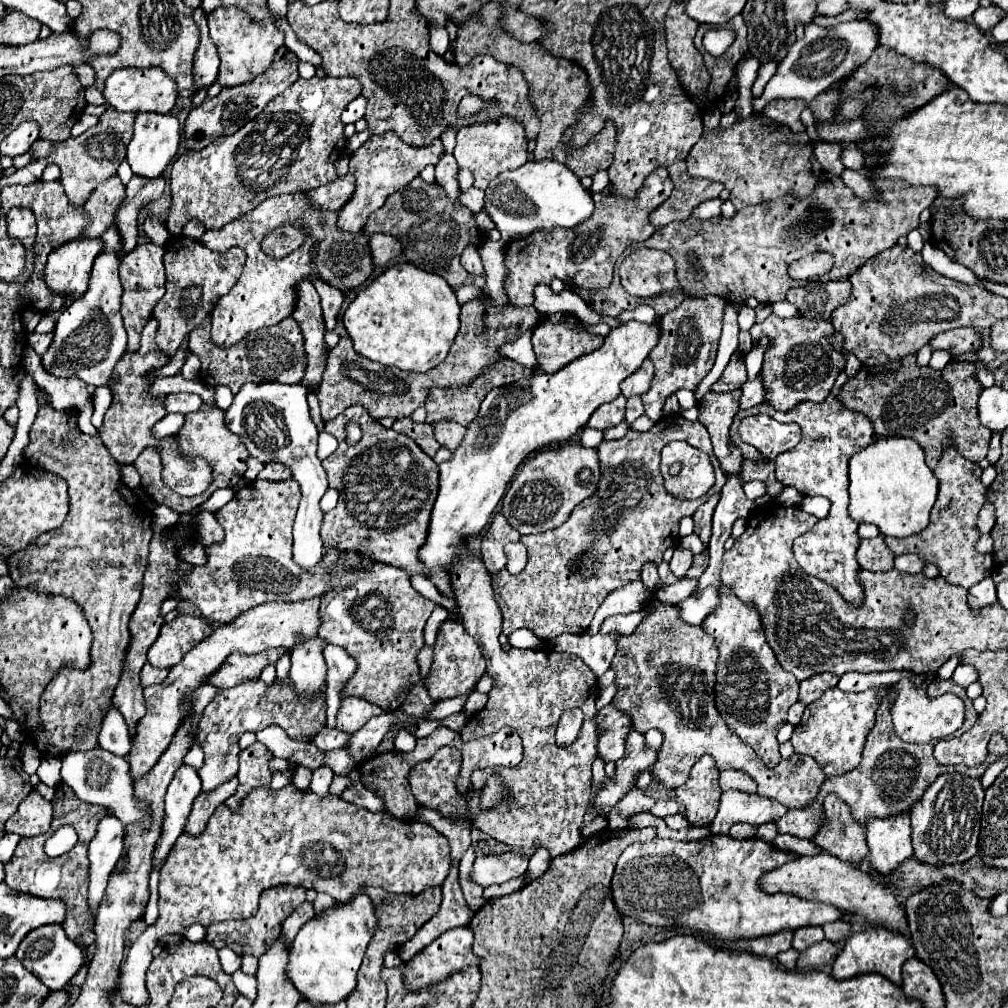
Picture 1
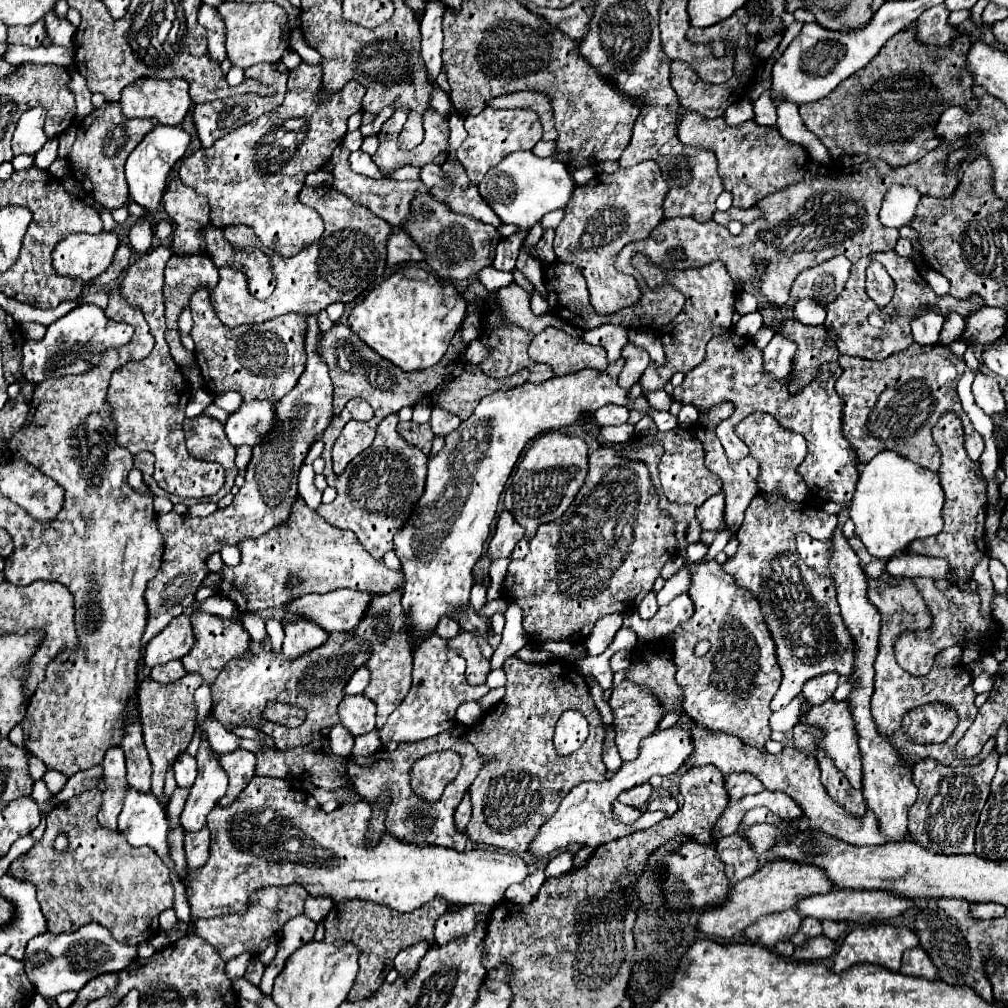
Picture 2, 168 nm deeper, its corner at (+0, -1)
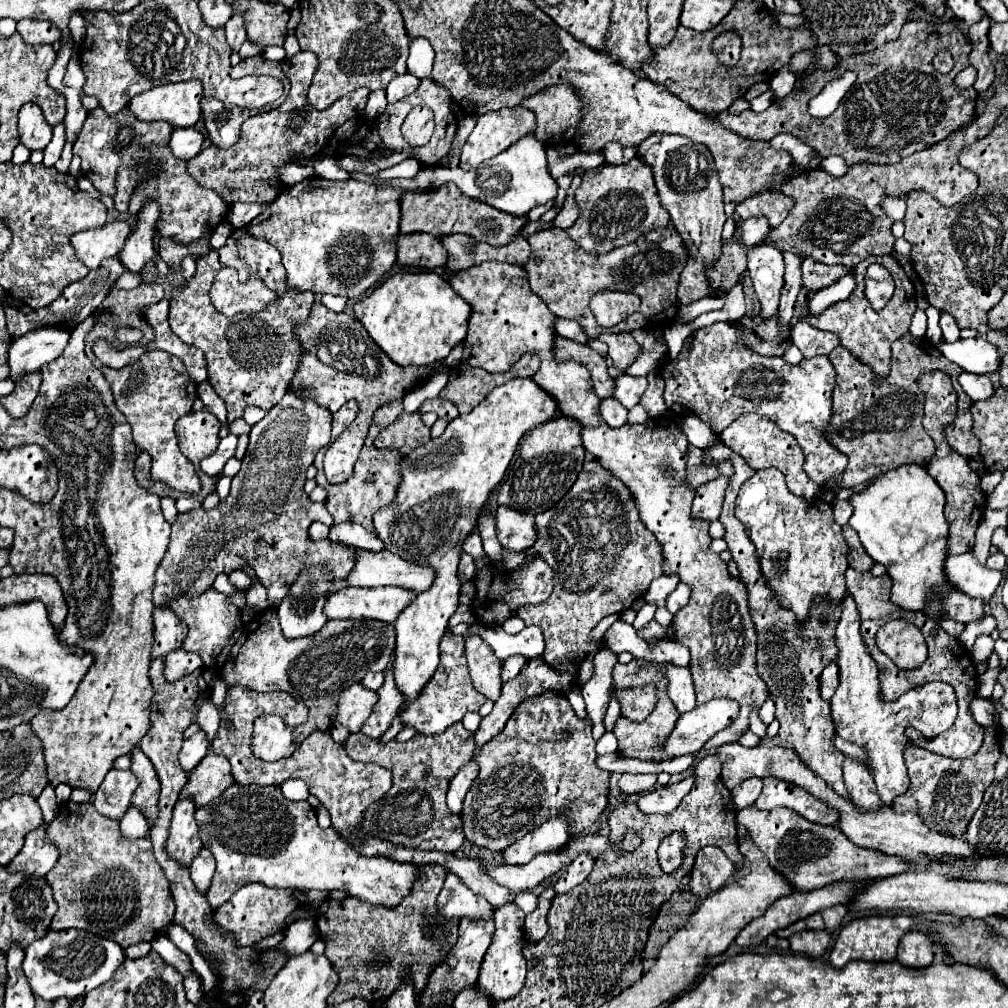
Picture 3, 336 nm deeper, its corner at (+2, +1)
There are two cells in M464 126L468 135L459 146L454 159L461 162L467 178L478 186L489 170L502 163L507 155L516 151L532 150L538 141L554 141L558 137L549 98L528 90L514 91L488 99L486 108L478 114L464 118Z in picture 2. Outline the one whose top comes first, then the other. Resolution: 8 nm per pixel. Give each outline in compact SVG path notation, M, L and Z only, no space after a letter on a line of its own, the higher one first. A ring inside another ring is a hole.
M528 90L501 94L486 101L486 107L493 109L526 109L535 111L542 125L543 141L554 141L558 137L554 126L554 112L549 98L541 93Z
M486 107L478 114L465 117L464 126L468 135L459 146L454 159L461 162L471 183L478 186L489 170L496 167L498 163L502 163L507 155L516 151L532 150L543 134L542 125L535 111L526 109L508 110Z

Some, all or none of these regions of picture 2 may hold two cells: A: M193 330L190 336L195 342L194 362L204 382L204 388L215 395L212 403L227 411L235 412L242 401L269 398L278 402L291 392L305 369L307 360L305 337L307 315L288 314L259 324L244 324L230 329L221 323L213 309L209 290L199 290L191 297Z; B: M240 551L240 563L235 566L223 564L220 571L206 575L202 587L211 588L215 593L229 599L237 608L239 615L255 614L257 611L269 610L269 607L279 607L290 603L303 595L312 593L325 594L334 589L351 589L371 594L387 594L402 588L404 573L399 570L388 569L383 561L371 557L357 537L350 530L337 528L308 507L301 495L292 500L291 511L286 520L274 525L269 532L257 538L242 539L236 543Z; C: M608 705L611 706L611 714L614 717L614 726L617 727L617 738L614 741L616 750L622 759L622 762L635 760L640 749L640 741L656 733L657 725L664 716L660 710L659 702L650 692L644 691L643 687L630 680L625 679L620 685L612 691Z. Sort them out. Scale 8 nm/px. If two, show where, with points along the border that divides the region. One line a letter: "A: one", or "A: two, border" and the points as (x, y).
A: two, border (215, 395), (225, 390), (236, 390), (242, 400)
B: one
C: one

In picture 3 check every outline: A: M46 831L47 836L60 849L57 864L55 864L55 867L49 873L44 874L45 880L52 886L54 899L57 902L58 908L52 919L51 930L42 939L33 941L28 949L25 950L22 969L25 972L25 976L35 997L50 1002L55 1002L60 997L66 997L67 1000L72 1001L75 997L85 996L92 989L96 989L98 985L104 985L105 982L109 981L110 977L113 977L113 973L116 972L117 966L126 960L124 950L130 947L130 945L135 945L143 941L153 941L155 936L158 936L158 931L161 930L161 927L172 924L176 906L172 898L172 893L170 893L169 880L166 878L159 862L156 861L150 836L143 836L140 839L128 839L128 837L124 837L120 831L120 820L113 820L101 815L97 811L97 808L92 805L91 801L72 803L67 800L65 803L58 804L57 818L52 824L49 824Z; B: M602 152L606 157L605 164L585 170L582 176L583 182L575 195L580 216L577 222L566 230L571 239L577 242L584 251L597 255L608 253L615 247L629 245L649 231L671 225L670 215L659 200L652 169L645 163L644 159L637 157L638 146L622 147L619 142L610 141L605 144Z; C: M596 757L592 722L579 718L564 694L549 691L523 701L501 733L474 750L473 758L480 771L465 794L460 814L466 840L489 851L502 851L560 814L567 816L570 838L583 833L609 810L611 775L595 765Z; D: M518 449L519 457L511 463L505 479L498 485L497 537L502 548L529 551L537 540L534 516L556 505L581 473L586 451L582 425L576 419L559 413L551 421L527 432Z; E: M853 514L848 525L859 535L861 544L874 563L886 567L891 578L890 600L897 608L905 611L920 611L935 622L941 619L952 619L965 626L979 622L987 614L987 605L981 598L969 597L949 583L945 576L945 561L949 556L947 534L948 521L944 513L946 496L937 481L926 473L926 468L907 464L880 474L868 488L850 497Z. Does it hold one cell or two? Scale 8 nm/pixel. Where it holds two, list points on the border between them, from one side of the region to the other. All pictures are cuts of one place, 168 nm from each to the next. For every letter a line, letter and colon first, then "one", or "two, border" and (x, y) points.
A: two, border (51, 930), (64, 930), (66, 928), (83, 929), (94, 935), (113, 940), (123, 950)
B: two, border (636, 156), (618, 164), (605, 162)
C: one
D: two, border (499, 506), (511, 506), (516, 510), (528, 512), (533, 516)
E: one

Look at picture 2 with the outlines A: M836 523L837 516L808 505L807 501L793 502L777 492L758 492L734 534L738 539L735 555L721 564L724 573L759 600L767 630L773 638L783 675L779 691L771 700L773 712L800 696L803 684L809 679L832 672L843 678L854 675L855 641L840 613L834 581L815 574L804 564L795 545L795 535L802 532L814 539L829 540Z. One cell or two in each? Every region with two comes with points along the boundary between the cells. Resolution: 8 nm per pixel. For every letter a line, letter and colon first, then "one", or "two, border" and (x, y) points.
A: one

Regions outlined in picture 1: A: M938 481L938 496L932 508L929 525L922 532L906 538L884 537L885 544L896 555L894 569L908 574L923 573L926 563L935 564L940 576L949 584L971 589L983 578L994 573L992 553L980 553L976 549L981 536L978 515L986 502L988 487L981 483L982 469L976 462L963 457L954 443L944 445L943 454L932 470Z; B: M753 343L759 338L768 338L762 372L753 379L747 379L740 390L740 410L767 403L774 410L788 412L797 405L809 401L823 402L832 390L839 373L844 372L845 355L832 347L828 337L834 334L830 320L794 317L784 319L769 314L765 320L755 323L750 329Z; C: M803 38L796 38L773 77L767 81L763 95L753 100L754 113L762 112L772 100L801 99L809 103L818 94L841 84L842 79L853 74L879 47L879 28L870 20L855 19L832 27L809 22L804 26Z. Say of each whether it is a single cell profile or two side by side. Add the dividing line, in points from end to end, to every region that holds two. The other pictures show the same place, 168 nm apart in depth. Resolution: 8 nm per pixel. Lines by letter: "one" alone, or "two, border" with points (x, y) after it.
A: two, border (896, 555), (912, 552), (923, 558), (926, 562)
B: two, border (760, 372), (764, 387), (766, 402)
C: one

